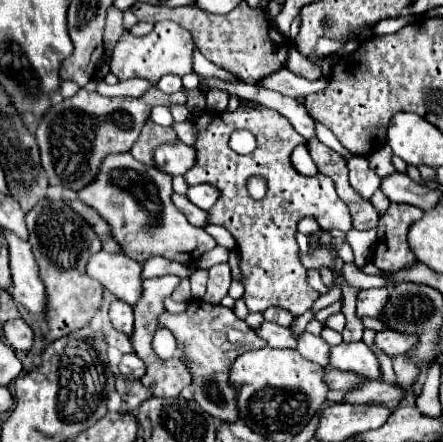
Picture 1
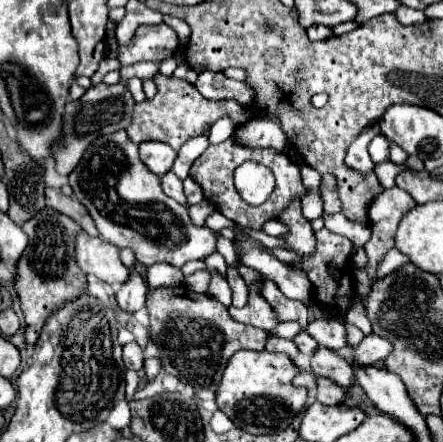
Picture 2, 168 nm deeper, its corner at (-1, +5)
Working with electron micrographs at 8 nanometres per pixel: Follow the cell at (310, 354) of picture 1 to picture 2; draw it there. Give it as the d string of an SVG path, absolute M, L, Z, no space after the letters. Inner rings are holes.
M320 346L320 350L316 350L316 354L312 354L310 366L312 366L312 370L316 374L334 380L340 386L352 386L354 384L352 366L330 348Z

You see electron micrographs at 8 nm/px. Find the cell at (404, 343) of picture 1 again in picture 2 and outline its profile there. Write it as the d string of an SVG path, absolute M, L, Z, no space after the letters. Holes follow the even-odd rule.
M368 334L364 336L364 340L356 346L354 352L354 362L368 366L368 364L378 364L382 362L388 354L392 352L392 344L384 338L380 338L378 334Z

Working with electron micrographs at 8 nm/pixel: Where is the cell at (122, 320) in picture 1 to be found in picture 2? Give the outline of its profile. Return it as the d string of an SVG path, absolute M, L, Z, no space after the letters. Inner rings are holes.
M132 270L128 282L120 286L120 290L118 290L118 294L116 294L116 302L118 302L118 306L120 306L124 312L134 314L134 312L138 312L140 308L144 308L146 292L148 292L148 288L146 288L144 280Z

